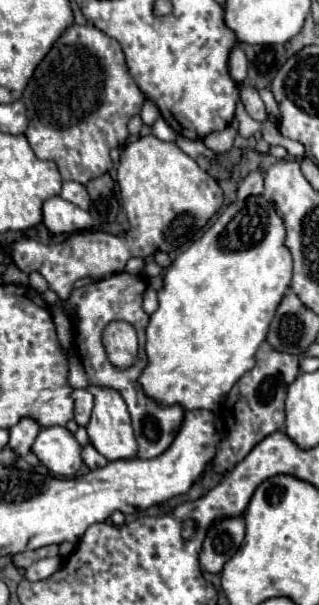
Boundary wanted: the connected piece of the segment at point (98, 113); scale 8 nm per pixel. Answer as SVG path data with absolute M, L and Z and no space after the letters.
M91 23L69 25L65 33L53 43L45 59L39 63L23 93L23 103L29 117L29 129L25 137L39 159L57 163L63 181L77 181L85 185L87 181L111 171L113 161L109 159L109 151L127 141L127 123L141 111L143 101L145 95L139 91L137 83L131 79L125 67L121 45Z

